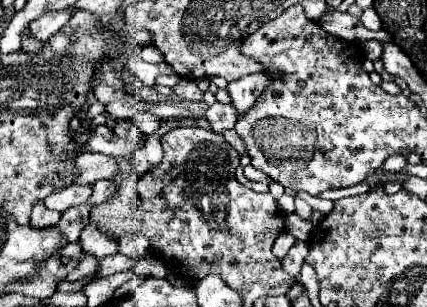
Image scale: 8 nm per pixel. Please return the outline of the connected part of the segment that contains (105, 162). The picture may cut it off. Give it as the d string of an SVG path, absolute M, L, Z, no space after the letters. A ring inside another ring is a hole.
M85 151L77 157L77 177L73 183L95 183L99 179L113 179L119 173L117 159L103 153Z

